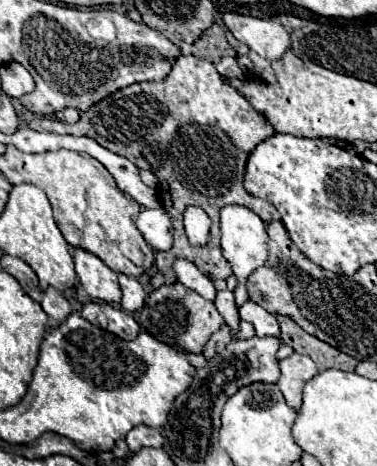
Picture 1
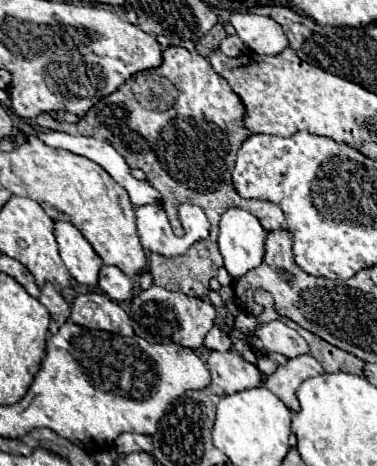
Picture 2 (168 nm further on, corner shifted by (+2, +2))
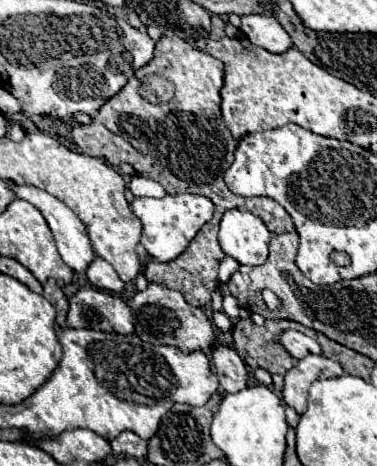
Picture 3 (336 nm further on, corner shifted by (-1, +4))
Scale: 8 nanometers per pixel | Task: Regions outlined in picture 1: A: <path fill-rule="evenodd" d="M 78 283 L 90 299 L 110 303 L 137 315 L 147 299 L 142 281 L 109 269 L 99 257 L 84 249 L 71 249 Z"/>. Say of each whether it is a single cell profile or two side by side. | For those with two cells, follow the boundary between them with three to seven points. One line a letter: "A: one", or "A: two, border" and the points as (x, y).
A: two, border (118, 274), (117, 280), (121, 292), (119, 306)

